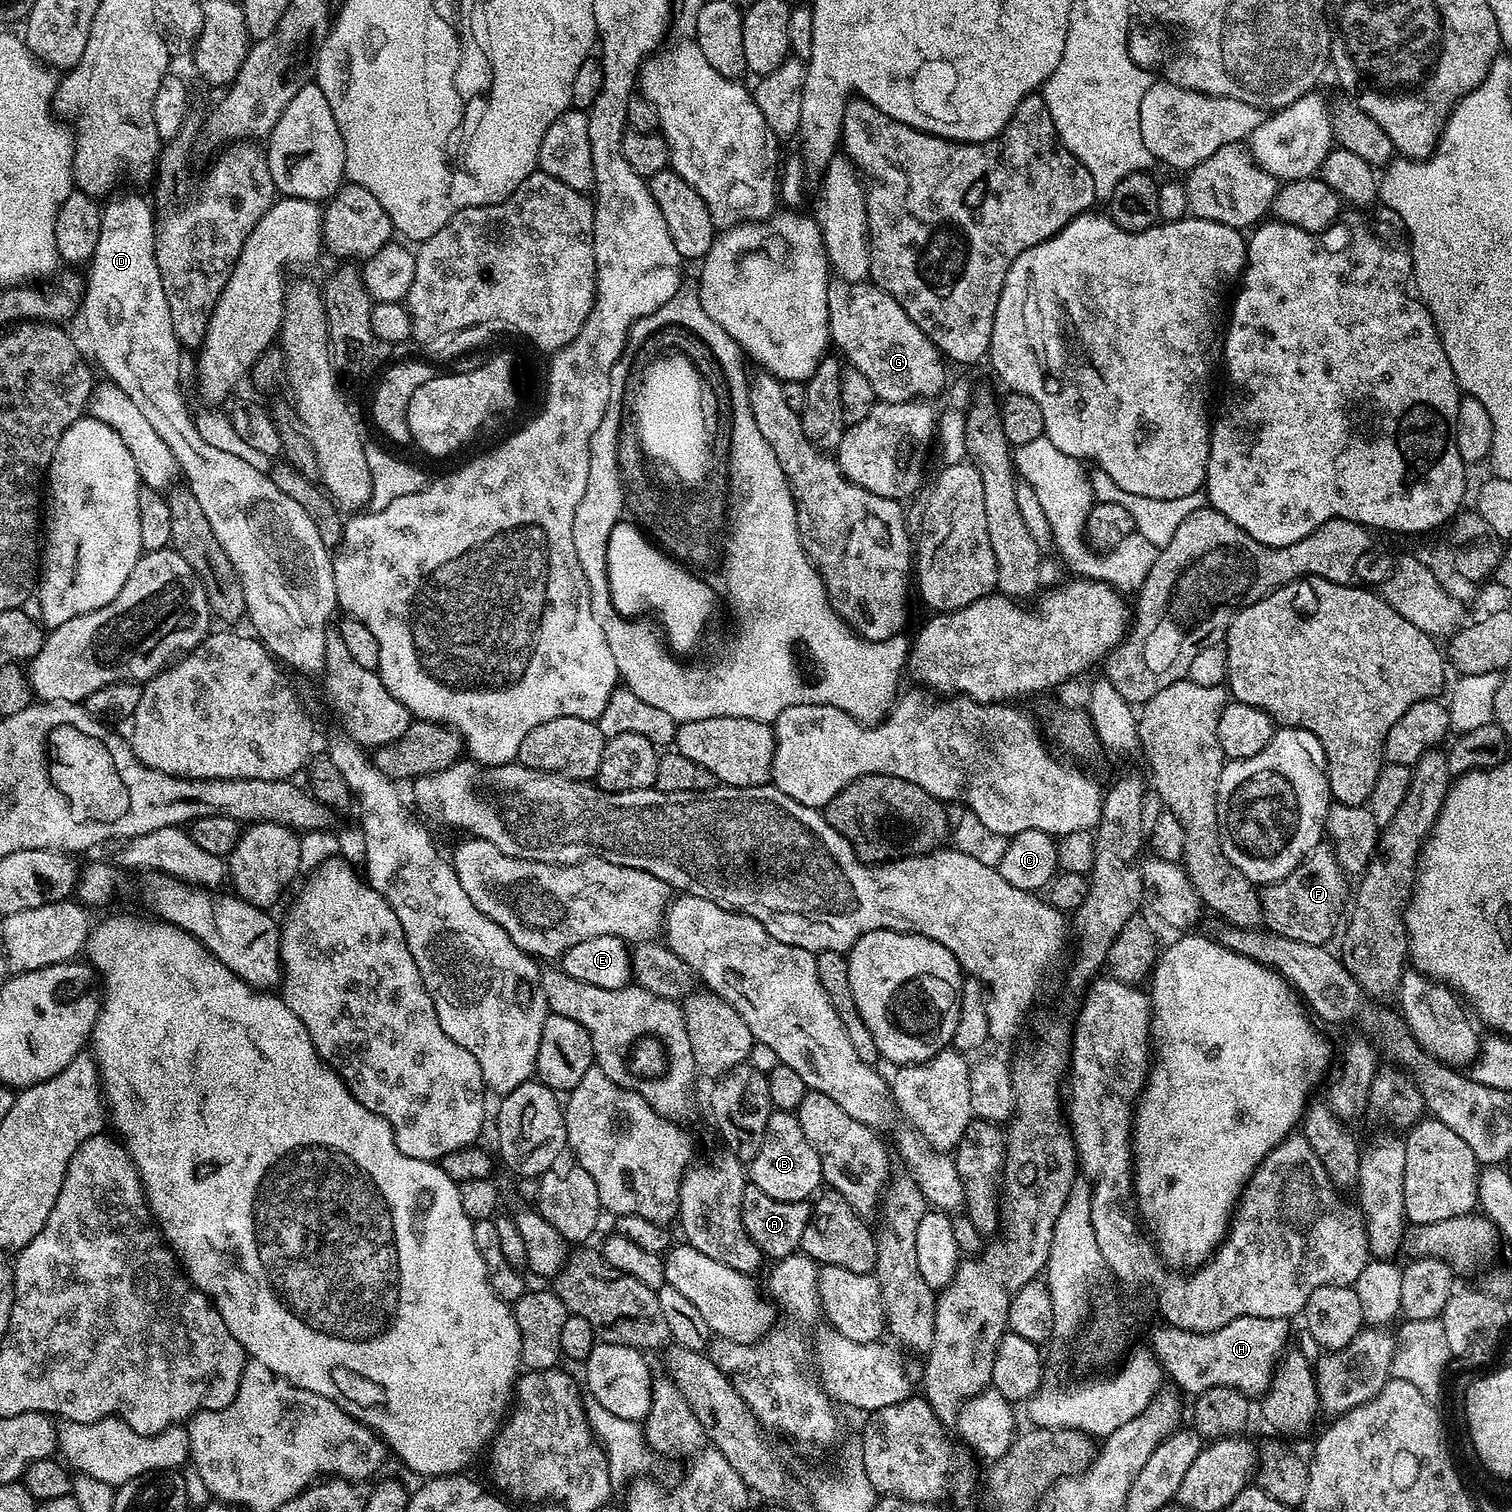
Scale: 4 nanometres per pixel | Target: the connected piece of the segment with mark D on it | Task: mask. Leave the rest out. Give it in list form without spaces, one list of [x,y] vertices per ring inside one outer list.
[[[113,195],[107,201],[107,203],[109,202],[108,205],[106,203],[103,205],[100,213],[100,237],[98,238],[98,246],[94,250],[90,261],[92,273],[89,274],[88,280],[86,276],[86,287],[82,292],[84,328],[88,331],[88,340],[92,343],[93,354],[96,355],[97,361],[95,360],[95,363],[98,368],[98,363],[100,363],[101,370],[108,375],[105,377],[111,383],[119,386],[122,394],[126,394],[126,398],[130,398],[130,402],[134,402],[134,406],[138,406],[138,411],[150,421],[150,426],[154,426],[154,430],[158,430],[158,438],[162,438],[162,442],[166,442],[170,446],[170,452],[174,454],[179,471],[182,473],[183,483],[194,494],[198,506],[202,506],[206,519],[210,522],[210,527],[214,530],[215,536],[218,537],[218,543],[222,546],[222,550],[226,550],[230,562],[234,562],[234,570],[238,570],[238,578],[242,582],[242,590],[246,598],[246,620],[247,623],[252,623],[253,629],[251,628],[251,631],[256,639],[276,657],[281,665],[287,666],[289,669],[291,669],[290,667],[297,668],[300,672],[323,673],[325,638],[330,630],[328,622],[333,612],[335,614],[338,608],[331,549],[325,546],[322,538],[318,538],[318,530],[315,528],[314,522],[310,522],[310,514],[306,514],[306,510],[302,510],[302,506],[298,506],[298,502],[294,502],[294,498],[286,498],[286,494],[282,494],[282,490],[278,490],[278,486],[274,486],[269,473],[262,470],[254,470],[254,466],[250,466],[250,462],[242,462],[242,458],[234,458],[234,454],[226,454],[222,450],[217,450],[215,446],[210,446],[203,440],[202,434],[198,434],[198,426],[194,419],[193,409],[188,409],[188,404],[184,401],[184,392],[180,389],[182,387],[180,378],[182,367],[180,352],[182,353],[182,346],[174,334],[174,322],[170,322],[170,306],[166,306],[166,290],[162,290],[162,274],[158,270],[158,262],[156,261],[157,217],[154,215],[153,205],[149,201],[147,204],[140,196],[115,196]]]

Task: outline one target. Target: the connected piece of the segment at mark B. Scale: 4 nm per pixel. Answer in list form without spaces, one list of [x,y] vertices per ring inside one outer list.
[[[773,1111],[766,1122],[762,1146],[758,1146],[758,1154],[750,1161],[750,1183],[758,1186],[762,1194],[791,1204],[807,1201],[821,1191],[824,1184],[822,1162],[818,1162],[814,1146],[806,1142],[806,1134],[802,1134],[802,1126],[792,1112]]]

